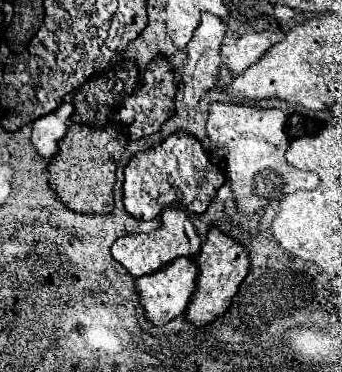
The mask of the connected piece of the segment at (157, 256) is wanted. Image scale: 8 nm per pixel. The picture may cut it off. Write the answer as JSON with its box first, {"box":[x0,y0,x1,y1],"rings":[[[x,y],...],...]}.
{"box":[112,207,200,277],"rings":[[[166,207],[160,215],[160,227],[152,233],[130,233],[124,237],[118,237],[112,245],[112,257],[122,263],[128,273],[132,273],[134,277],[142,277],[148,273],[158,271],[160,267],[168,265],[170,261],[174,261],[176,257],[194,257],[200,251],[200,237],[196,227],[190,221],[190,215],[184,207]]]}

